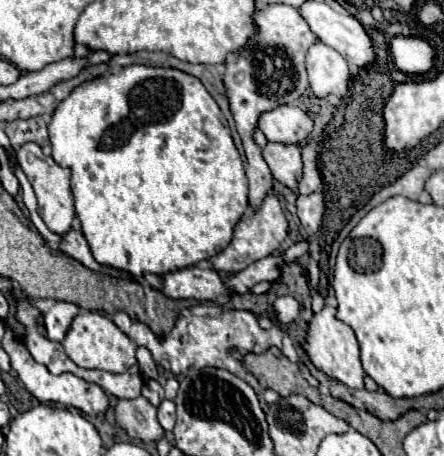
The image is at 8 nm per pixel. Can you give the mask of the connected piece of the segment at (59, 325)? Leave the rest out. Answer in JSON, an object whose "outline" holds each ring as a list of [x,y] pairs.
{"outline":[[[56,302],[46,314],[44,314],[44,328],[46,328],[46,336],[52,342],[62,342],[62,338],[66,336],[72,318],[76,316],[78,306],[70,304],[70,302]]]}

